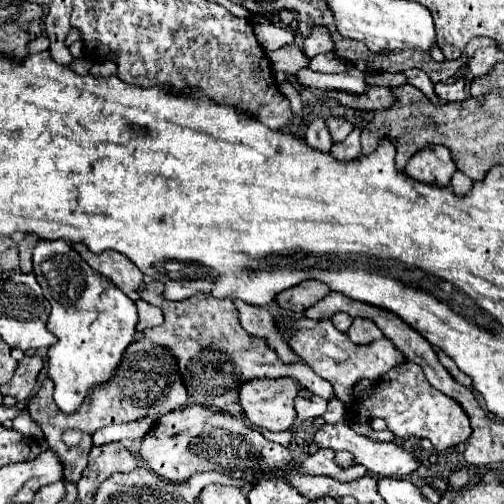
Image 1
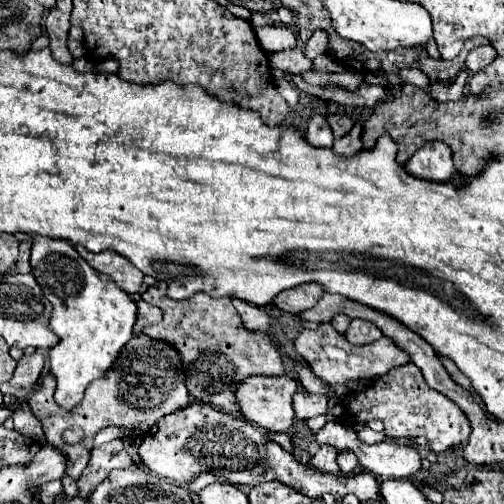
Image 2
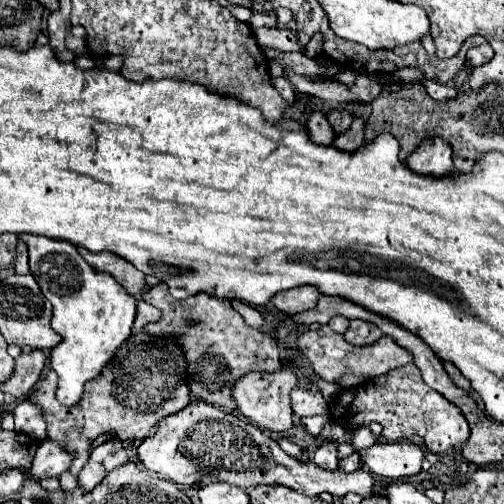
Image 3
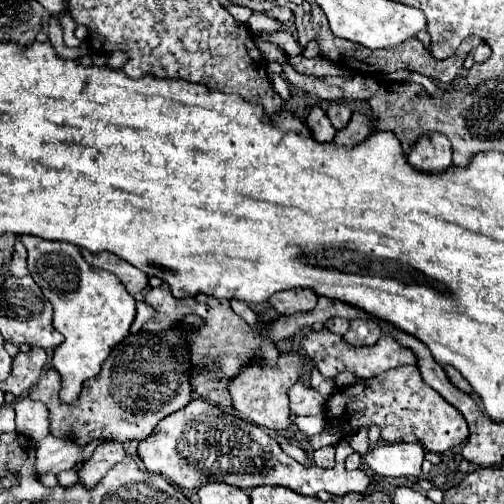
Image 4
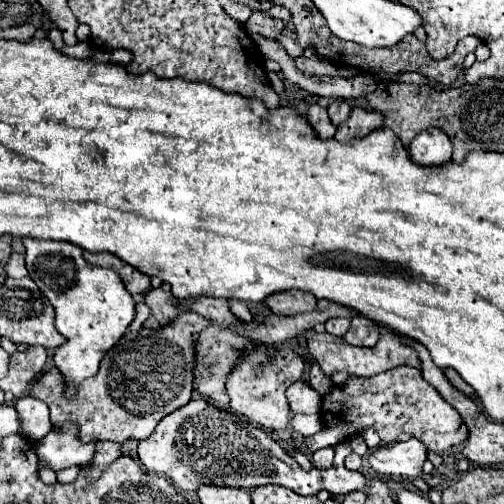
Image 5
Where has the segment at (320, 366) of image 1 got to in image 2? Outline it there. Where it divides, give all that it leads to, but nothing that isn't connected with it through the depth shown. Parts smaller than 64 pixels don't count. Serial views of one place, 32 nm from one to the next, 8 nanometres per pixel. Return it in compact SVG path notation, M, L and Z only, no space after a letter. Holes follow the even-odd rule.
M320 324L316 330L302 330L300 336L294 340L294 348L310 364L310 368L316 376L320 376L324 382L328 382L330 386L336 388L336 396L340 400L348 394L348 388L346 388L348 380L352 380L352 378L374 380L374 378L390 372L392 368L410 362L410 356L386 336L382 336L380 340L366 344L366 346L352 346L330 324Z

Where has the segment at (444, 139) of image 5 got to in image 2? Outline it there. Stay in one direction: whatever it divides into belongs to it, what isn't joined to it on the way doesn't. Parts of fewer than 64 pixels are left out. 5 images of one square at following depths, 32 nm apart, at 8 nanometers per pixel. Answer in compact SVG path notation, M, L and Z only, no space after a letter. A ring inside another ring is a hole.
M428 142L422 148L418 148L406 162L406 170L418 178L434 182L450 180L456 172L450 148L440 142Z

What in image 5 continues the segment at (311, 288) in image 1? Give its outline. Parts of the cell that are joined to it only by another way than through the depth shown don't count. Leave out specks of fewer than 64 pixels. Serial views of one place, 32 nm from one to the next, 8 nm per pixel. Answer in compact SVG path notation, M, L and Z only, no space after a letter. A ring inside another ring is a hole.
M288 290L288 292L276 292L264 300L266 306L278 314L278 316L294 316L298 312L310 312L316 306L316 298L308 292L300 290Z

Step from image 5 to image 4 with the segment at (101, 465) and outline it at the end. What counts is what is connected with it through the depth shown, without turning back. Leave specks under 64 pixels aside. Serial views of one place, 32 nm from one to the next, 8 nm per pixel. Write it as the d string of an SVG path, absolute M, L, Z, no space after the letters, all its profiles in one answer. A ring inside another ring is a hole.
M100 442L92 454L92 458L80 468L78 476L86 484L86 488L92 488L116 462L124 458L124 448L120 442Z

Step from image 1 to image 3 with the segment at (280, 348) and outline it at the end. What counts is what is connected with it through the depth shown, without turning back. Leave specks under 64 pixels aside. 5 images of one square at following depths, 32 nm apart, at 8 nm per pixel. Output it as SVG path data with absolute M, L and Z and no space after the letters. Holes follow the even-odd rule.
M234 300L232 306L234 306L234 310L246 320L248 326L260 328L260 326L264 324L264 316L262 316L258 310L254 310L252 306L248 306L248 304L244 304L244 302L238 302L238 300Z

